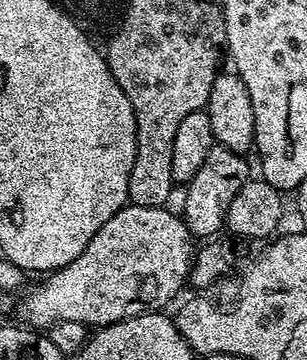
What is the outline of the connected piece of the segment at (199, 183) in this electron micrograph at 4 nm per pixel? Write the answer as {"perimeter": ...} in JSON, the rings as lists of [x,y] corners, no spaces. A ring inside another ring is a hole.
{"perimeter":[[[215,144],[212,152],[208,152],[200,172],[196,172],[196,176],[185,183],[186,203],[180,209],[180,214],[195,239],[213,239],[219,233],[217,230],[221,231],[225,227],[226,213],[232,200],[236,200],[236,192],[240,192],[240,188],[244,188],[244,184],[252,178],[250,166],[242,158],[245,157],[239,151]]]}

